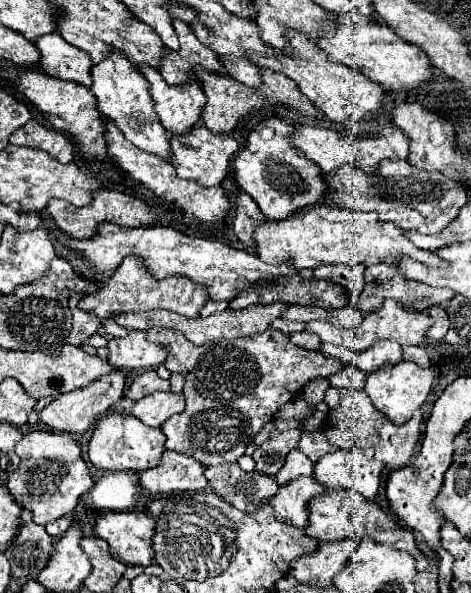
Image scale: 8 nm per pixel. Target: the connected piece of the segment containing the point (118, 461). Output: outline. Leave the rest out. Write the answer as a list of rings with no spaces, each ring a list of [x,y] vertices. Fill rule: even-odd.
[[[122,413],[100,417],[88,445],[90,461],[106,471],[126,471],[126,469],[144,471],[156,467],[162,459],[162,453],[164,453],[164,433],[160,429],[144,425],[134,415]]]

